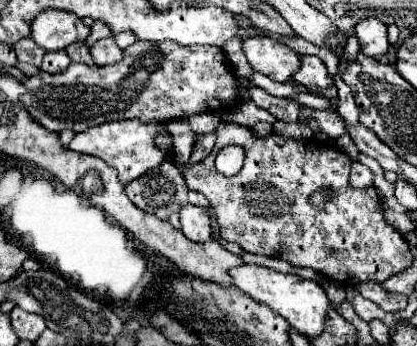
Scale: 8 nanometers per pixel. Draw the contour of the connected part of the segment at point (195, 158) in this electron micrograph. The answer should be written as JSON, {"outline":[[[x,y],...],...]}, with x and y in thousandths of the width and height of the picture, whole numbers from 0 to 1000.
{"outline":[[[480,387],[463,422],[463,439],[448,468],[451,483],[484,465],[499,451],[516,416],[516,387]]]}

